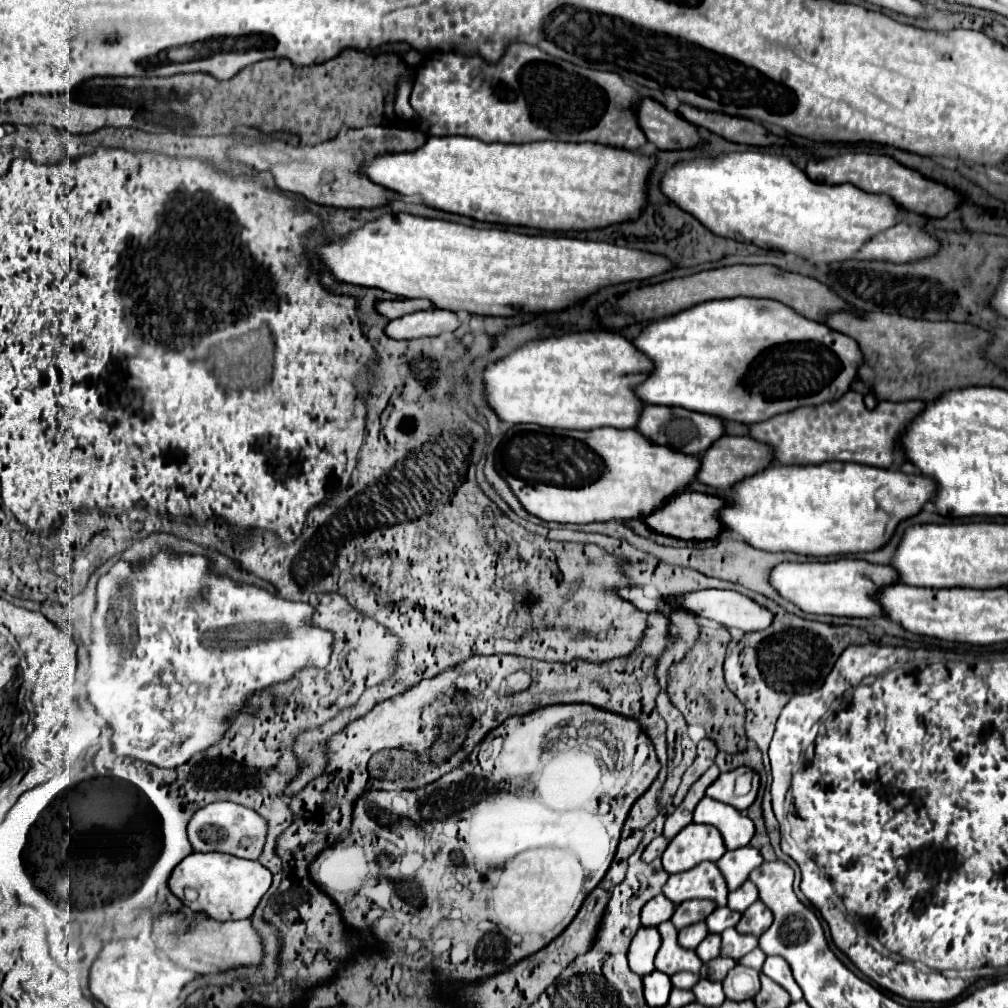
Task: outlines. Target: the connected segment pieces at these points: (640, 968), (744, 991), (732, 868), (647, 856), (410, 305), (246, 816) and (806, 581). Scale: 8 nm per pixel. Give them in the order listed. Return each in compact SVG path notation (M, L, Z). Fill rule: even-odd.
M640 926L630 950L628 950L628 966L638 974L646 976L654 972L654 956L660 948L660 934L656 926Z
M736 964L728 974L726 978L722 980L724 984L724 992L726 992L726 998L730 1000L750 1000L756 996L756 992L760 990L760 972L754 970L754 968L748 968L748 966L742 966L742 964Z
M742 846L728 850L716 864L724 874L728 888L736 890L744 880L748 880L748 874L762 864L762 854L752 846Z
M656 836L656 838L646 846L646 850L644 850L644 854L642 854L644 862L652 862L654 858L662 856L662 852L668 848L668 844L670 844L668 838L664 838L664 836Z
M386 300L376 304L376 310L390 320L400 318L404 314L418 312L418 310L428 310L428 308L432 308L432 302L428 300Z
M212 802L192 814L186 832L194 852L224 852L238 858L258 860L266 838L266 820L246 806L234 802Z
M840 558L834 562L782 562L772 570L772 586L800 610L810 614L832 614L848 618L874 618L884 616L876 604L876 594L884 586L900 582L896 568L890 564L870 564L866 560Z

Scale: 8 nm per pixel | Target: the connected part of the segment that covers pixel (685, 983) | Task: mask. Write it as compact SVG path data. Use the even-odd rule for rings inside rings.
M678 972L678 974L672 974L670 980L672 980L672 986L674 988L692 990L694 984L700 980L700 974L694 974L694 972Z

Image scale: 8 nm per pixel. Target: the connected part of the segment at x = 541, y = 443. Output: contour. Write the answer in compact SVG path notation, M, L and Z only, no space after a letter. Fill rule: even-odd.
M516 424L506 432L506 438L502 440L496 468L510 482L514 494L530 514L546 522L590 524L608 520L634 520L644 518L644 514L650 516L696 480L700 458L668 450L668 446L658 446L636 430L594 428L580 432L544 428L536 424Z

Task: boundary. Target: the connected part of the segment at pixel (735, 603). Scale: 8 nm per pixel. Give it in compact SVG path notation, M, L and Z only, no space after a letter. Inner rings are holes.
M702 590L686 594L682 604L700 618L716 620L742 632L766 630L774 620L774 614L768 608L732 590Z

